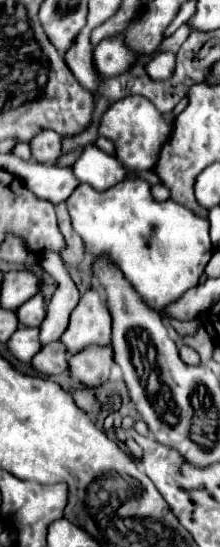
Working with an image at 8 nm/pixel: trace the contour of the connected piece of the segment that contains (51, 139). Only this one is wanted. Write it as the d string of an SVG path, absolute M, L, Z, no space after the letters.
M41 130L38 136L31 138L33 160L51 164L61 156L61 136L52 130Z

